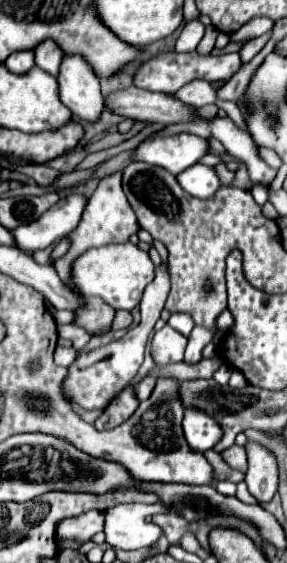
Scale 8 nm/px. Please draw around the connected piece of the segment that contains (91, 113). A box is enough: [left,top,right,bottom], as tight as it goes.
[59,56,105,124]

